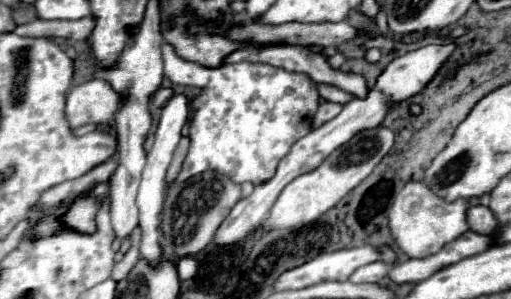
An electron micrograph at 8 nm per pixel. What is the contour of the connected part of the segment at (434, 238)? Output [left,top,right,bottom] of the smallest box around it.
[389,182,469,258]

